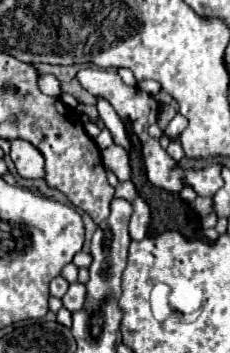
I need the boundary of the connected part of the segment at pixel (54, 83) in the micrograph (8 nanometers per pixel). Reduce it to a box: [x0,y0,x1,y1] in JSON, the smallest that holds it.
[38,75,60,97]

